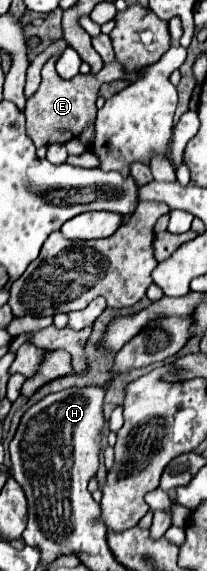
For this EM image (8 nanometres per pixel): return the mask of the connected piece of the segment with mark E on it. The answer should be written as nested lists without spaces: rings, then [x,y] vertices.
[[[61,53],[51,56],[51,58],[45,62],[43,72],[41,72],[41,76],[43,76],[41,86],[39,86],[37,94],[27,100],[27,108],[25,108],[27,136],[33,140],[33,144],[35,144],[37,148],[39,148],[39,146],[49,146],[49,144],[55,144],[55,142],[65,144],[65,142],[69,142],[71,138],[77,138],[89,124],[93,124],[93,122],[95,122],[95,116],[97,116],[95,100],[97,100],[97,92],[99,92],[99,86],[101,86],[101,84],[105,84],[105,82],[115,82],[115,80],[127,80],[127,84],[131,84],[131,82],[135,82],[135,80],[139,78],[139,70],[137,70],[137,72],[127,72],[127,70],[123,68],[123,64],[119,64],[117,60],[113,60],[111,64],[105,64],[103,70],[101,70],[97,76],[91,76],[91,74],[81,76],[81,74],[77,74],[73,80],[63,80],[63,78],[59,78],[59,74],[57,74],[55,69],[56,57],[60,55]]]

